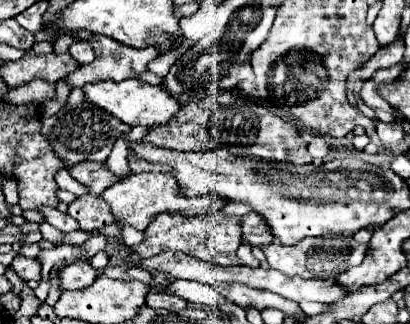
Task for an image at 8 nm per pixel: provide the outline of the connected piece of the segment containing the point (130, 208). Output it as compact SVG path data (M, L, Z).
M142 172L142 174L128 174L116 184L108 186L102 192L104 202L110 206L110 212L116 222L128 224L136 230L146 230L148 224L162 212L182 212L182 214L206 214L206 212L216 212L224 206L224 200L218 200L216 196L198 196L198 198L184 198L176 190L176 180L172 174L162 174L162 172Z

